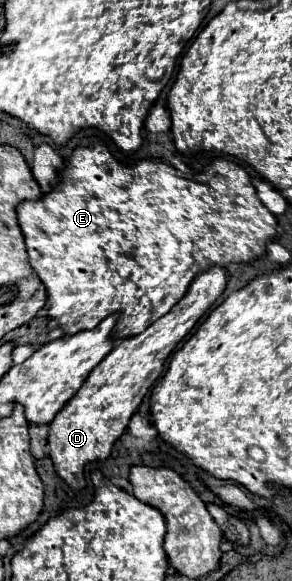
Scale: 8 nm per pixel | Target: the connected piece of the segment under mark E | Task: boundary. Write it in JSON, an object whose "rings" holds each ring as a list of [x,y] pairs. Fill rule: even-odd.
{"rings":[[[92,138],[92,146],[78,146],[72,152],[72,156],[68,158],[68,162],[64,164],[64,168],[58,172],[58,184],[52,186],[52,190],[48,194],[42,194],[36,200],[20,202],[16,206],[16,212],[18,212],[18,222],[22,228],[24,240],[26,240],[26,250],[28,250],[28,258],[32,262],[32,268],[36,270],[36,274],[40,276],[40,280],[44,282],[44,286],[48,290],[48,302],[50,302],[48,316],[58,320],[58,324],[62,326],[66,336],[76,334],[78,330],[96,328],[96,324],[100,320],[104,320],[106,316],[110,316],[114,312],[120,312],[120,318],[116,322],[116,338],[136,336],[142,330],[146,330],[152,322],[156,322],[160,316],[170,312],[170,308],[186,294],[192,278],[198,272],[204,272],[214,264],[228,266],[232,260],[248,262],[254,256],[262,256],[266,252],[266,242],[276,236],[276,218],[258,200],[250,174],[242,166],[238,166],[236,162],[226,160],[226,158],[214,158],[208,166],[204,166],[202,172],[192,174],[190,180],[186,180],[178,168],[174,168],[172,164],[168,164],[164,160],[146,158],[146,160],[136,160],[132,164],[126,164],[126,162],[118,160],[100,138]]]}

